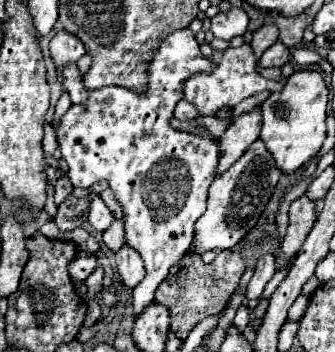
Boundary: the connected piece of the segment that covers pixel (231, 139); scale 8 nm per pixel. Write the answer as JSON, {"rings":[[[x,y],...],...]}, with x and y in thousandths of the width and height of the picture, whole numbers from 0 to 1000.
{"rings":[[[776,313],[699,335],[669,386],[651,398],[657,415],[657,455],[645,477],[645,500],[675,489],[770,392],[776,381]]]}

